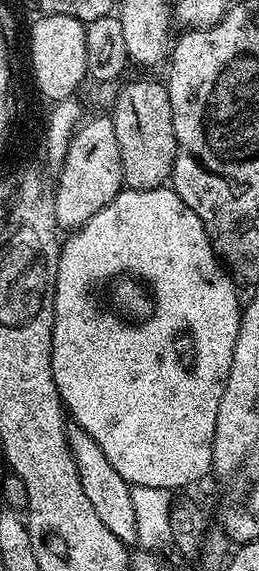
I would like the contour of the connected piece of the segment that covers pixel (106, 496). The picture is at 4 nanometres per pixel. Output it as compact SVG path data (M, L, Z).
M71 426L67 429L67 441L69 450L77 462L77 474L81 478L81 490L85 490L85 498L93 506L93 511L97 513L97 518L109 526L112 534L117 534L117 538L122 544L134 545L138 541L137 517L133 515L133 494L132 485L128 484L117 470L113 470L113 465L109 463L109 458L105 458L101 446L89 438L87 431L78 426Z

